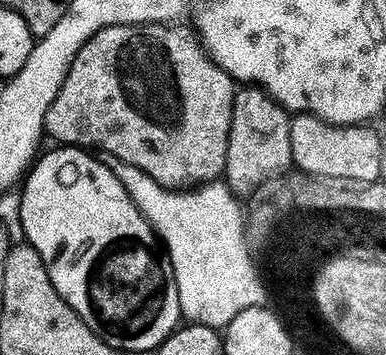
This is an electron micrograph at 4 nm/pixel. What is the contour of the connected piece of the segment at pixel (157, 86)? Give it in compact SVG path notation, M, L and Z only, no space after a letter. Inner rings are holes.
M109 24L102 28L76 54L72 66L66 72L64 82L52 102L48 106L46 126L47 137L51 136L54 142L62 146L77 146L83 150L97 150L98 152L111 152L124 162L144 170L158 184L171 190L186 190L191 186L201 186L214 181L226 171L226 151L230 137L230 123L232 122L232 102L236 91L236 81L210 58L206 49L196 39L195 33L189 27L171 26L170 24Z

